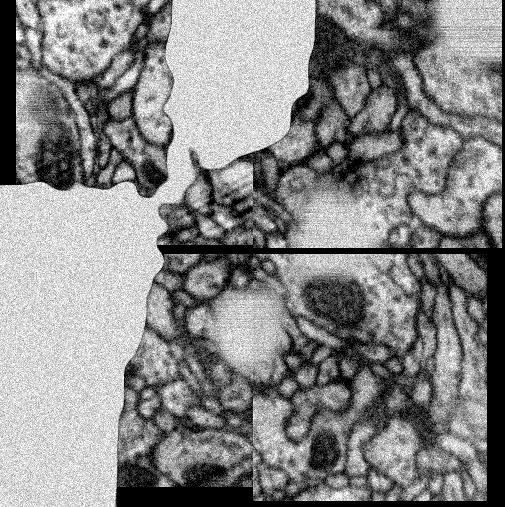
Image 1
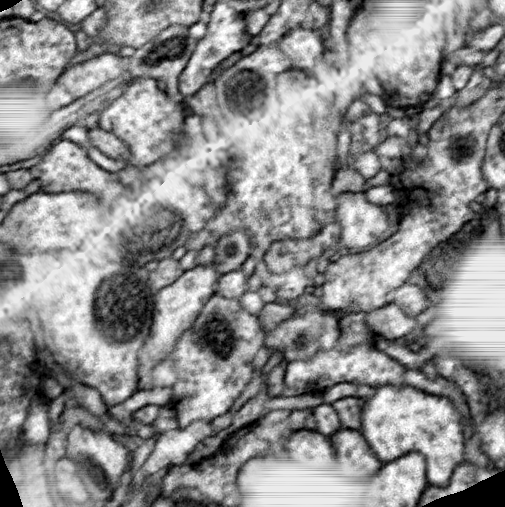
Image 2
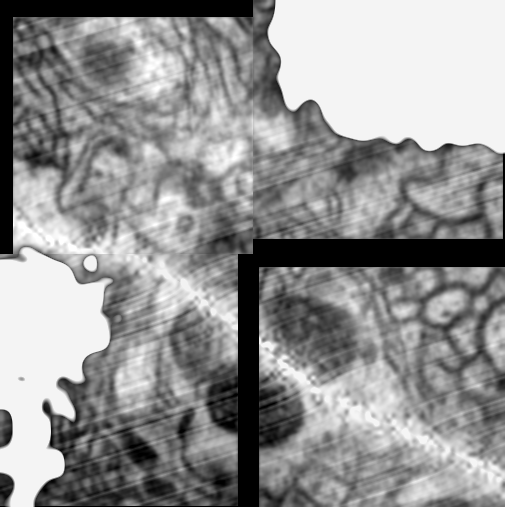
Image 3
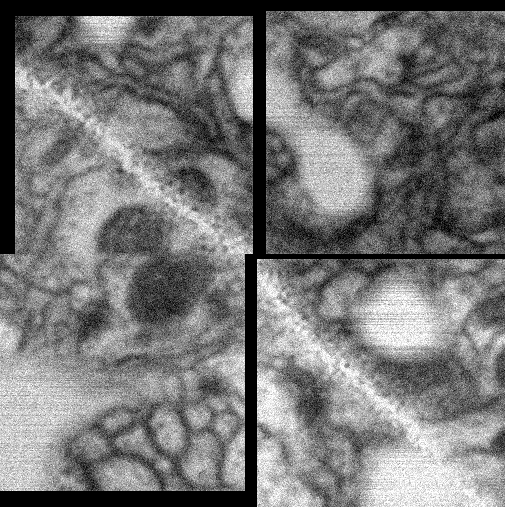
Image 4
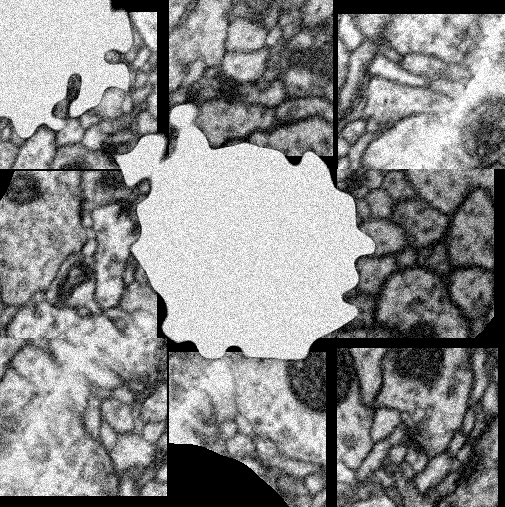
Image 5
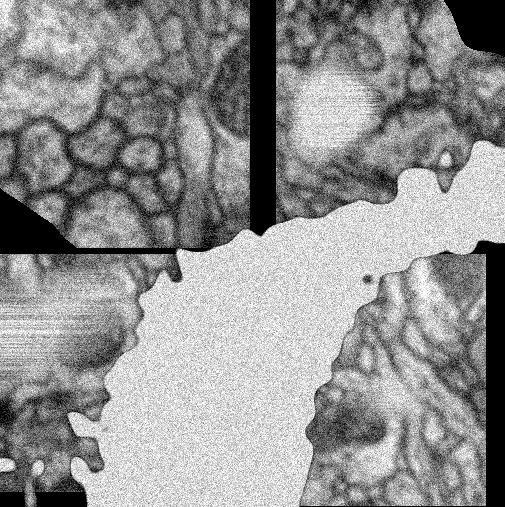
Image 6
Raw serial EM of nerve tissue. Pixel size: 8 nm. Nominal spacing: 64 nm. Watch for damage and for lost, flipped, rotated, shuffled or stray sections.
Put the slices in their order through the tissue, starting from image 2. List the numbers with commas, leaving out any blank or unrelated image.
2, 5, 4, 3, 1, 6

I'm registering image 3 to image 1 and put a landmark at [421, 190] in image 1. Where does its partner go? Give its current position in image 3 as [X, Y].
[414, 177]

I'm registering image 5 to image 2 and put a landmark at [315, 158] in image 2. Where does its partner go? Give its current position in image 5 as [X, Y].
[93, 471]

